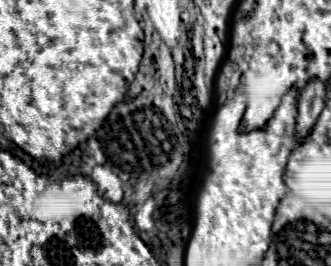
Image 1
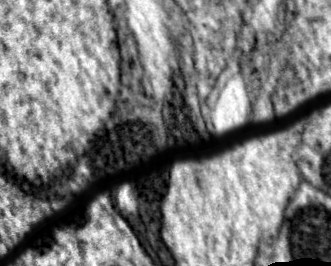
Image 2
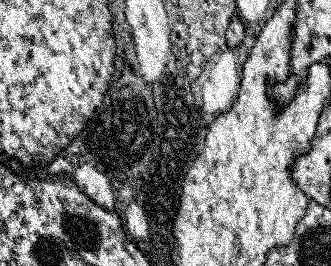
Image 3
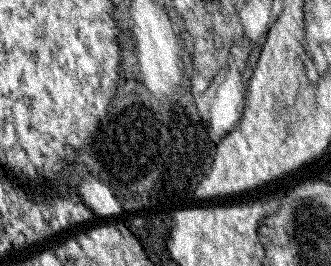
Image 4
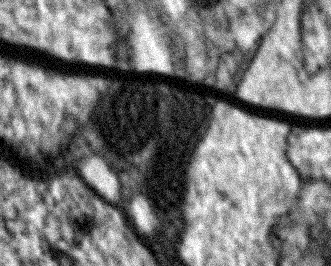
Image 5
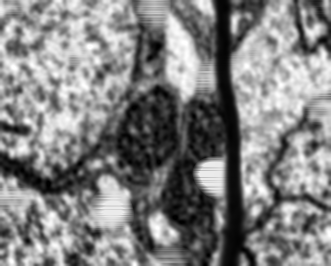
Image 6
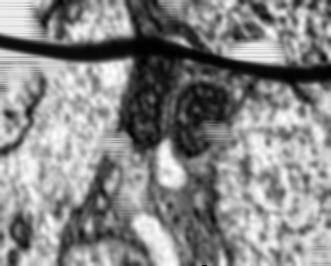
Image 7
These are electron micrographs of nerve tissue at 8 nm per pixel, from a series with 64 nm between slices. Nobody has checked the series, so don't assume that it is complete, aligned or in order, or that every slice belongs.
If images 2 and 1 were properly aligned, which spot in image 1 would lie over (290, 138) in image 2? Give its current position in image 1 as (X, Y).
(277, 154)

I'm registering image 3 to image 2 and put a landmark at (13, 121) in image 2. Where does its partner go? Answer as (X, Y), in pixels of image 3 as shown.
(5, 104)

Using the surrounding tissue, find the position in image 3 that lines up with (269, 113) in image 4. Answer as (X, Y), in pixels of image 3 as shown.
(260, 91)

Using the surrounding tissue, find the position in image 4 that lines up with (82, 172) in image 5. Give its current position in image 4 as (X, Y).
(86, 198)

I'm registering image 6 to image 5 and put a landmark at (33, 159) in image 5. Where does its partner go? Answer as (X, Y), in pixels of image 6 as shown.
(40, 171)

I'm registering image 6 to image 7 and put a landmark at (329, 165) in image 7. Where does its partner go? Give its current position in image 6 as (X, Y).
(15, 75)

